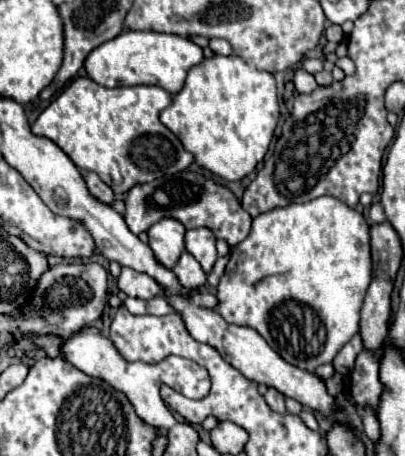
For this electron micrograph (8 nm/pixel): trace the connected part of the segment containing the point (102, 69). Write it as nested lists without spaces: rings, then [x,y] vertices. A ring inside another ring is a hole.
[[[124,31],[122,35],[98,45],[84,61],[86,75],[102,87],[120,85],[158,85],[176,95],[186,79],[186,73],[204,59],[204,53],[192,41],[150,31]]]

